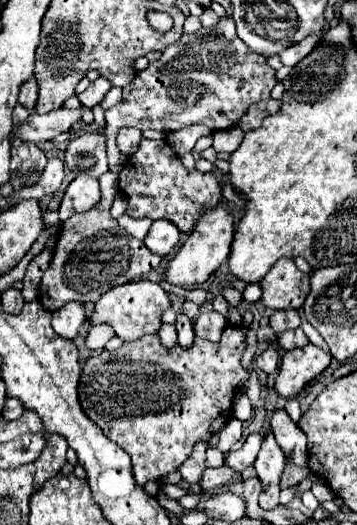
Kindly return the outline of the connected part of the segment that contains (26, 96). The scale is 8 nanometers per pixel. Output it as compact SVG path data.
M31 77L27 81L27 85L21 87L21 93L19 93L19 103L25 105L29 109L29 113L35 113L35 101L37 101L37 81L35 77Z

